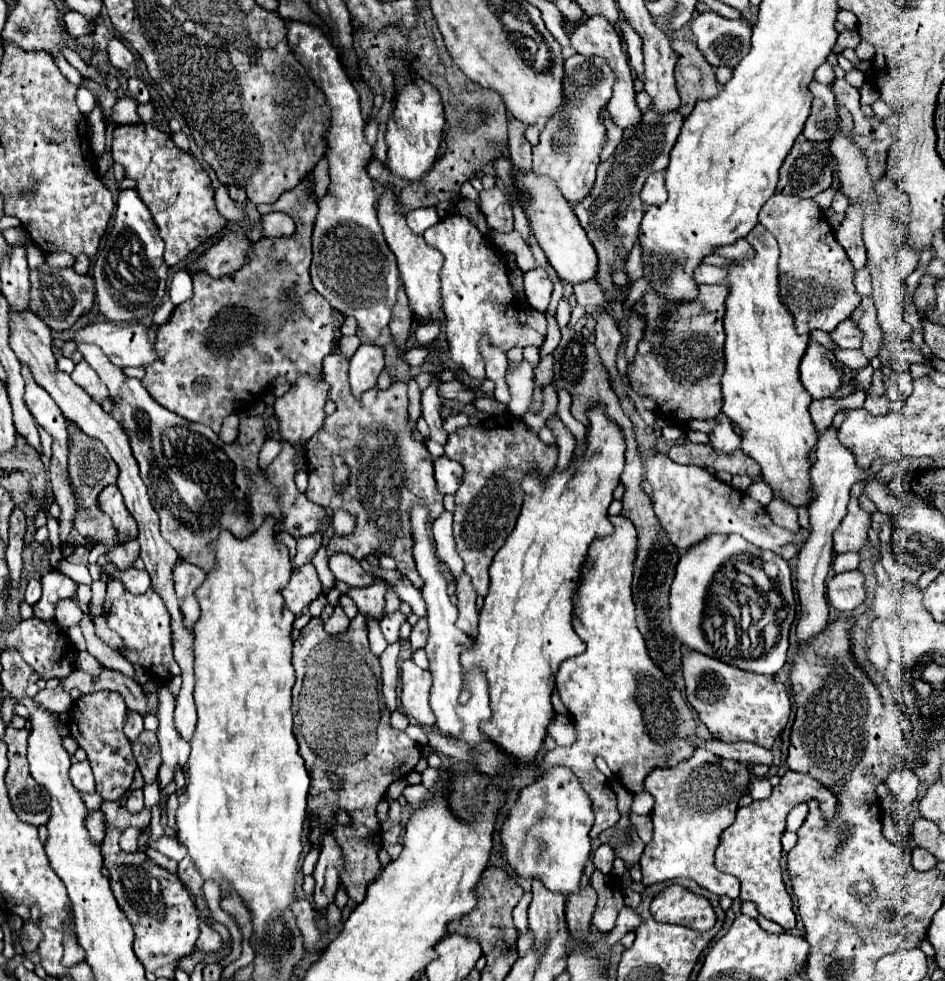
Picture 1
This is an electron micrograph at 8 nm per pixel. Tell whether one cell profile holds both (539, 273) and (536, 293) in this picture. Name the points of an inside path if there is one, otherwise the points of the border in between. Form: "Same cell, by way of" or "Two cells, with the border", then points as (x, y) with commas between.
Same cell, by way of (537, 285)

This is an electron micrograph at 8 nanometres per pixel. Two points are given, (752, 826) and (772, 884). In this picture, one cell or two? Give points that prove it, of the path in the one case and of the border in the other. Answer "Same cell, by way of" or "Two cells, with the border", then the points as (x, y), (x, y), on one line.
Same cell, by way of (757, 856)

